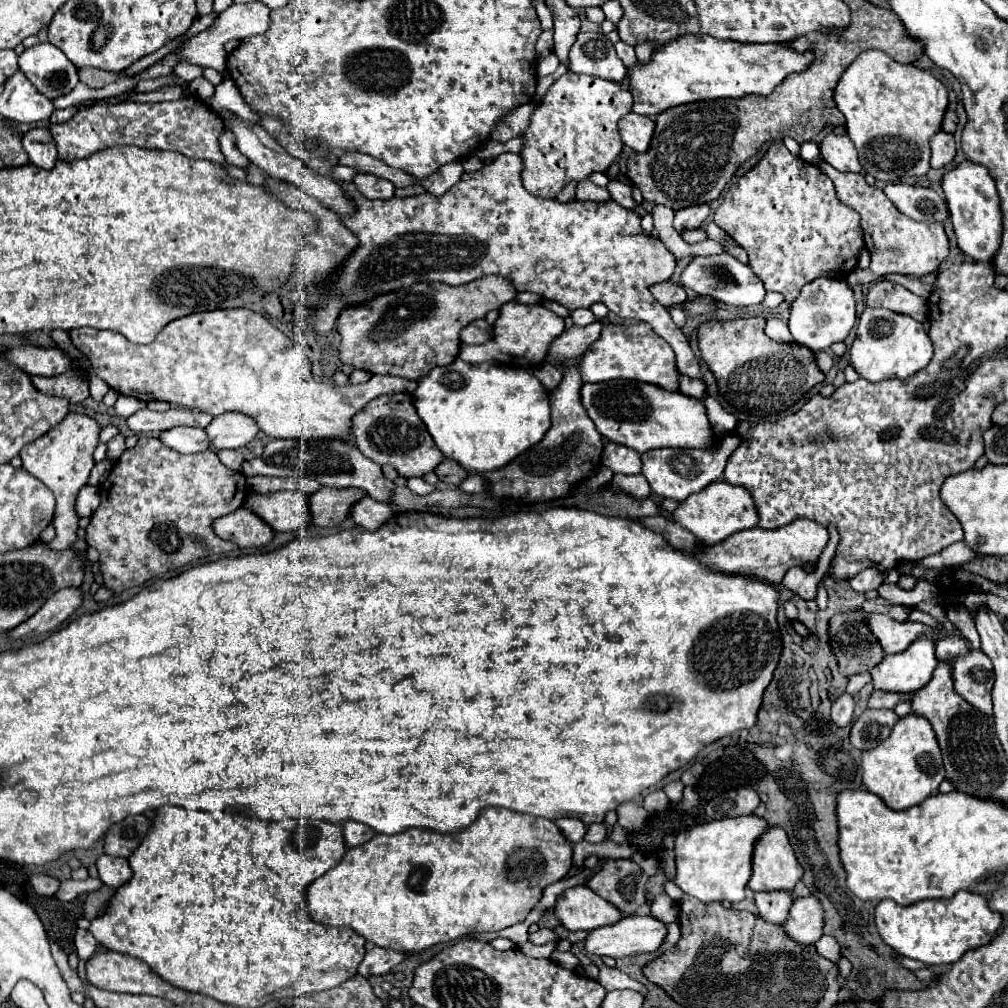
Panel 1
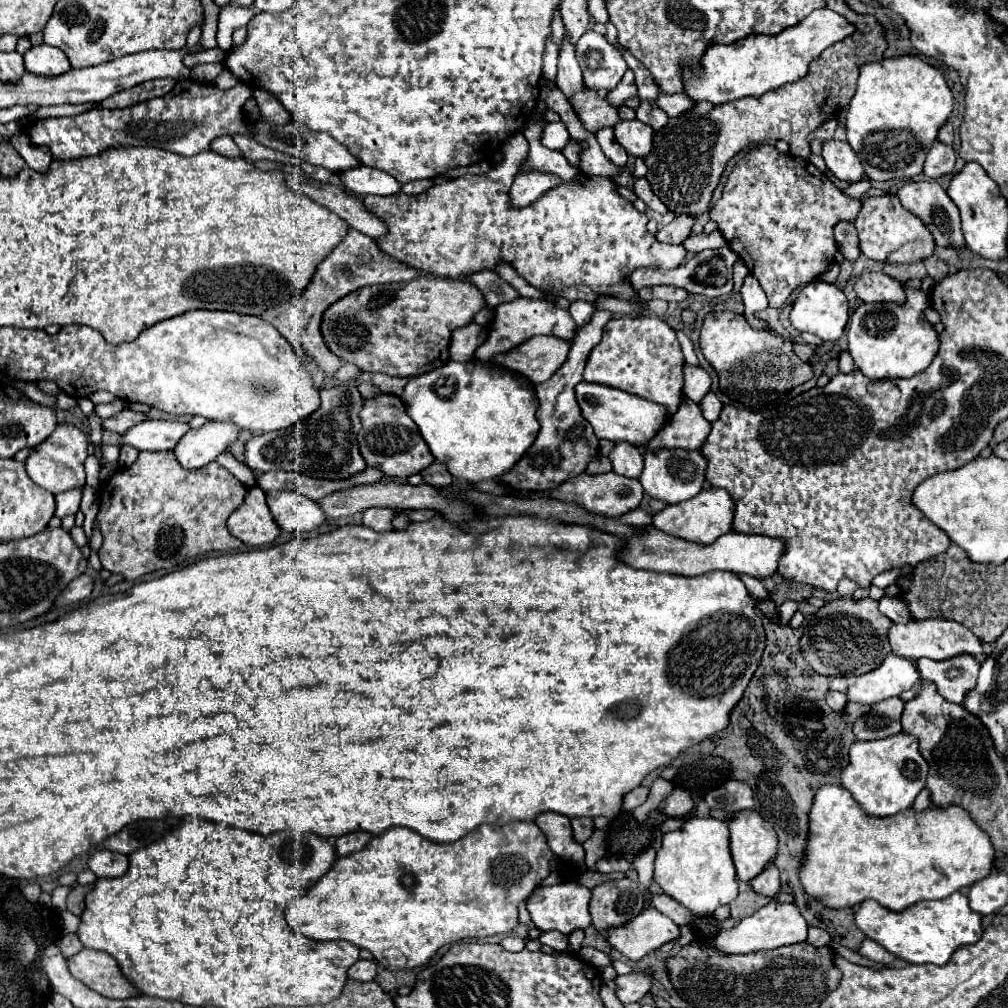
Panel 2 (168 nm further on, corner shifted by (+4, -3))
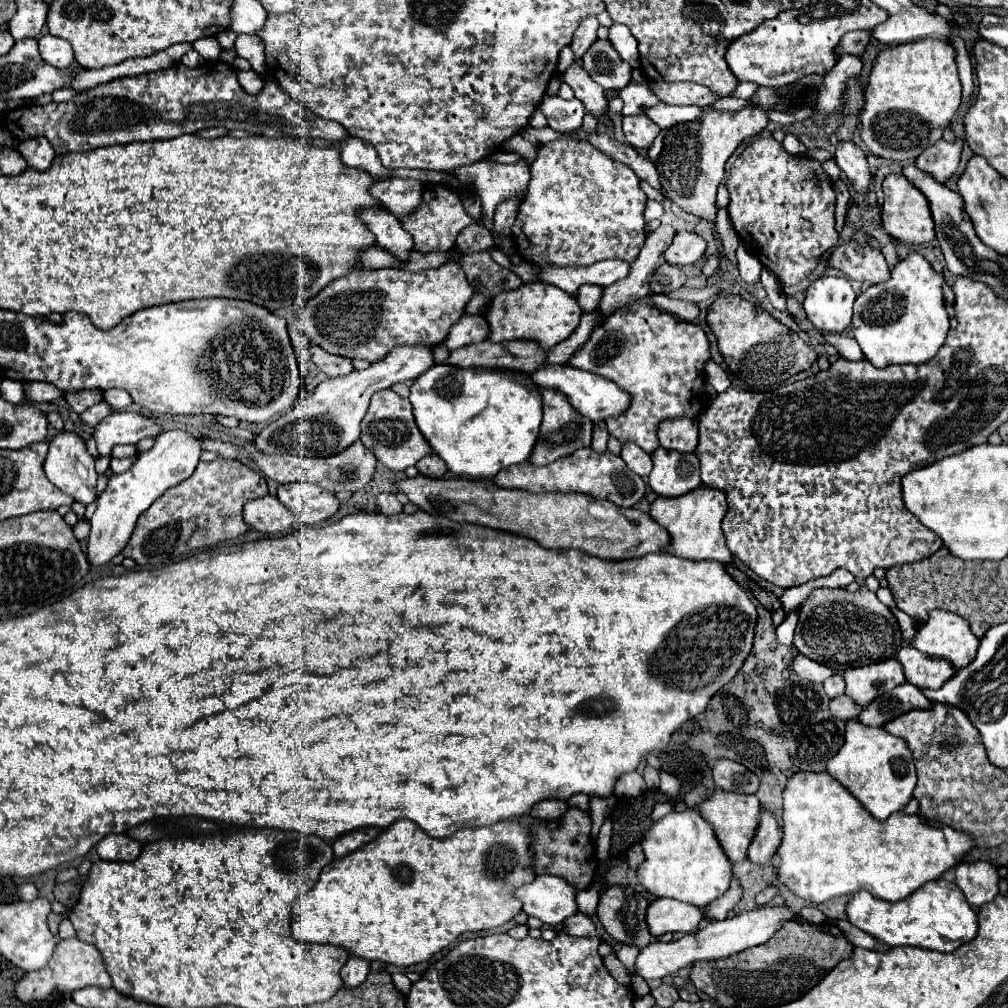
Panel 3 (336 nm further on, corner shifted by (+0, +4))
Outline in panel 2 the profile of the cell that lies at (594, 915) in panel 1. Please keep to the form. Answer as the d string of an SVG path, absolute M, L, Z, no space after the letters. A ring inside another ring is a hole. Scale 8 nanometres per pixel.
M560 882L554 886L540 886L532 892L532 896L526 900L526 908L532 916L534 926L540 932L558 930L564 934L572 934L576 928L588 928L590 926L590 912L588 912L588 900L590 894L586 892L586 886L578 882Z

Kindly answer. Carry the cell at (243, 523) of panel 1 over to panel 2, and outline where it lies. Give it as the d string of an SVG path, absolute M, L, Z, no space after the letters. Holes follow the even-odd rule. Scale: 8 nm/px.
M250 488L244 504L228 518L228 530L248 546L264 546L274 542L280 526L272 518L266 504L266 494L260 488Z

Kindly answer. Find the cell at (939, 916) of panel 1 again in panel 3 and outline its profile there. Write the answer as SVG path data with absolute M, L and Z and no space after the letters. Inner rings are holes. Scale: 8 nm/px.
M944 879L924 885L924 889L918 889L912 893L912 897L898 903L876 899L868 891L854 893L854 899L848 903L848 919L858 929L870 933L890 947L910 945L940 953L952 953L978 935L976 911L968 905L964 893L960 893L960 887Z

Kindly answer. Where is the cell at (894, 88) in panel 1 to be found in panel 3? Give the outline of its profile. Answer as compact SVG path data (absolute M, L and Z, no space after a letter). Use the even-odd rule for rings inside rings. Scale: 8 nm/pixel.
M920 39L886 47L874 59L868 77L860 137L874 157L914 163L924 149L942 139L942 131L960 107L960 99L962 85L950 41Z

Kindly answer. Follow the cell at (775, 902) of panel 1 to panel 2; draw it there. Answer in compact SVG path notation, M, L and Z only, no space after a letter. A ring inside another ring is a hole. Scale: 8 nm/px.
M768 864L768 868L760 872L760 876L756 876L750 884L762 896L776 896L780 892L780 872L774 864Z

